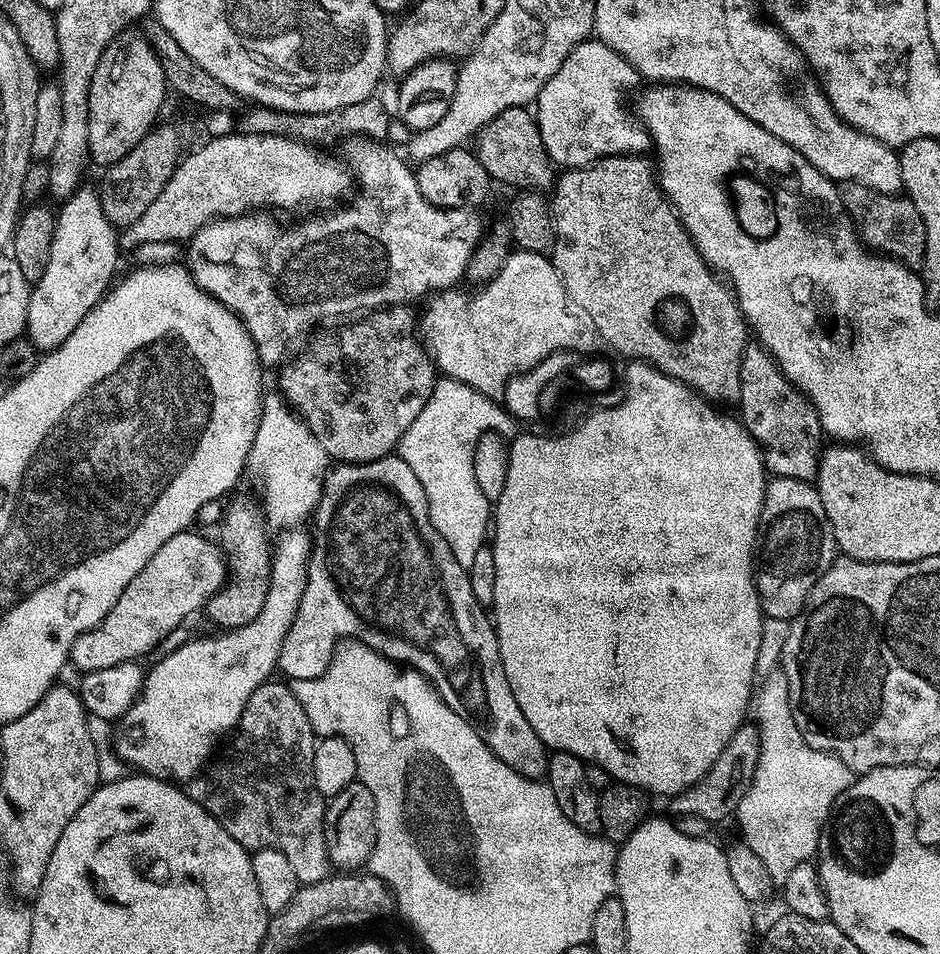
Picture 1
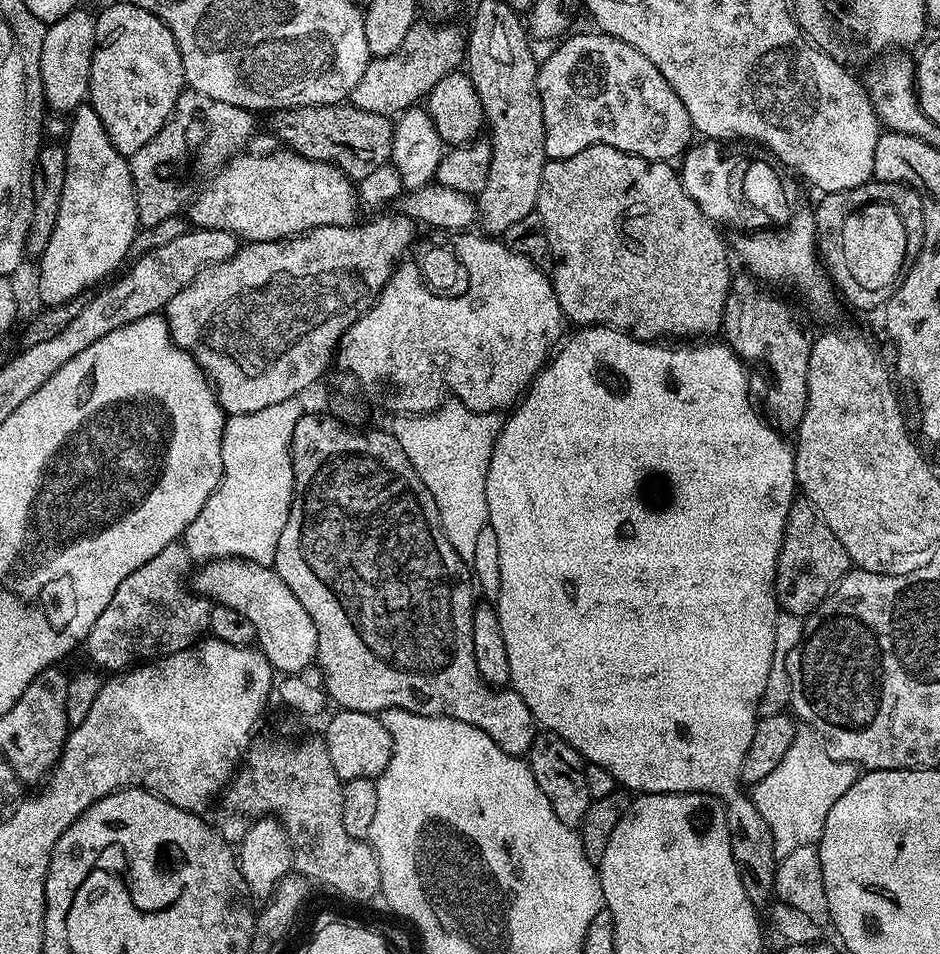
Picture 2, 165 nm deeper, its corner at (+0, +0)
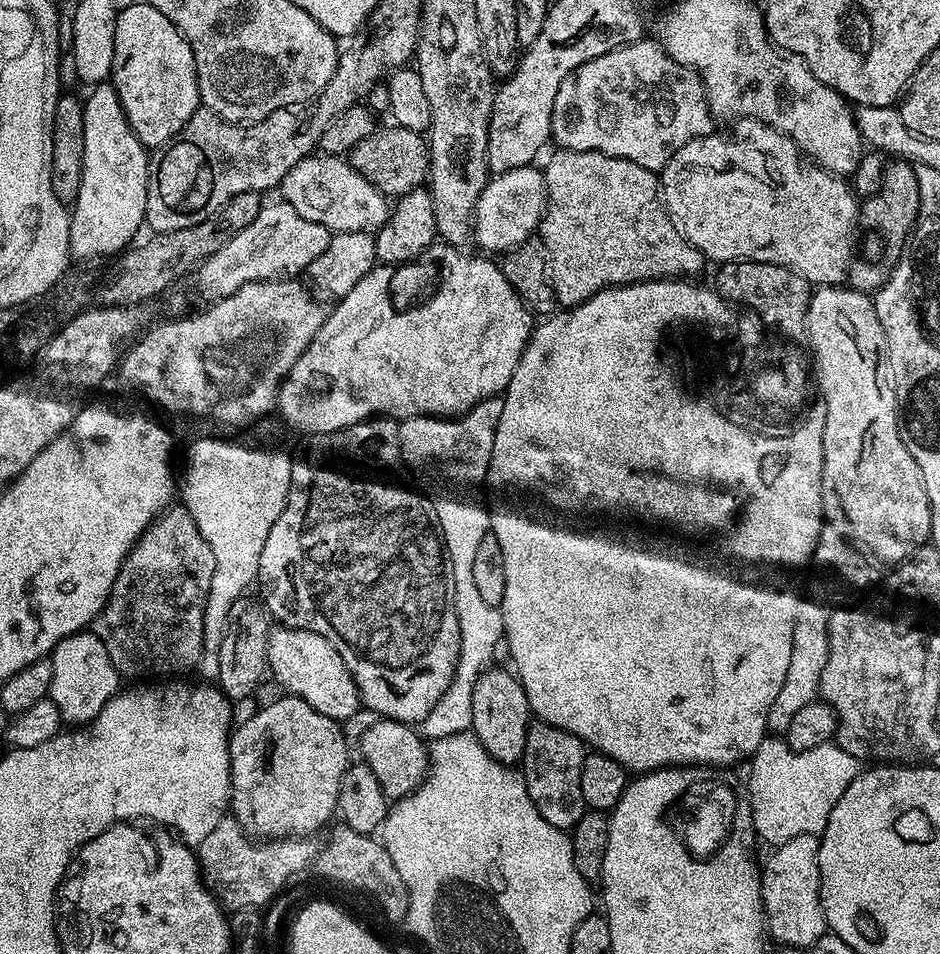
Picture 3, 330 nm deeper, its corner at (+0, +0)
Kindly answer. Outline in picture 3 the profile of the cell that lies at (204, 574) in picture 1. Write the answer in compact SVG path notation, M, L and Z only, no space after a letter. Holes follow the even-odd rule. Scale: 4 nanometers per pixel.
M295 626L273 627L268 633L268 672L284 687L283 691L287 695L302 698L310 706L314 706L314 710L326 714L331 720L345 722L356 711L361 711L360 691L350 670L346 670L346 662L342 662L342 654L338 654L338 650L334 650L334 646L330 646L330 642L322 638L322 634Z

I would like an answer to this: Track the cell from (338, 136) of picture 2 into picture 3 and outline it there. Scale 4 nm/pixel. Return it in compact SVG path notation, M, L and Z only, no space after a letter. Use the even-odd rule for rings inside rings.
M399 126L381 127L358 142L350 153L354 170L388 198L399 198L421 187L430 176L430 145L421 133Z

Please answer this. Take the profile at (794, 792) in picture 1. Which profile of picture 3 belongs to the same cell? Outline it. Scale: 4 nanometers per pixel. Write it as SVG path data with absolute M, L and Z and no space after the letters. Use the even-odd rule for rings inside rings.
M834 742L814 746L805 752L786 750L785 745L780 744L761 744L758 753L760 768L750 769L748 780L746 779L746 795L752 814L752 825L756 827L757 837L761 841L765 840L768 846L785 844L790 842L790 838L798 838L802 834L819 836L826 830L830 810L838 806L838 798L846 794L846 786L850 786L850 782L854 782L854 778L862 771L861 761L846 754L846 750L842 750Z

